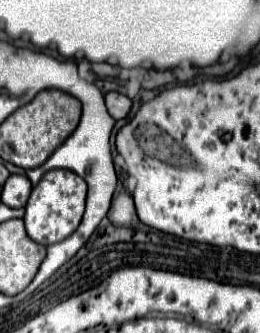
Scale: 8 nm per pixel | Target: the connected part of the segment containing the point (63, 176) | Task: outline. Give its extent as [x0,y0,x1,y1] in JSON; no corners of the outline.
[25,169,87,245]

